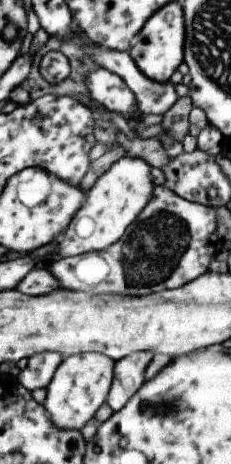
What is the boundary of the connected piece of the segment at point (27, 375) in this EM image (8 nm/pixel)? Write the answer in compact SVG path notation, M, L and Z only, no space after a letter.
M56 352L33 355L29 358L27 367L21 370L16 381L30 393L36 389L46 389L63 361L64 358Z

